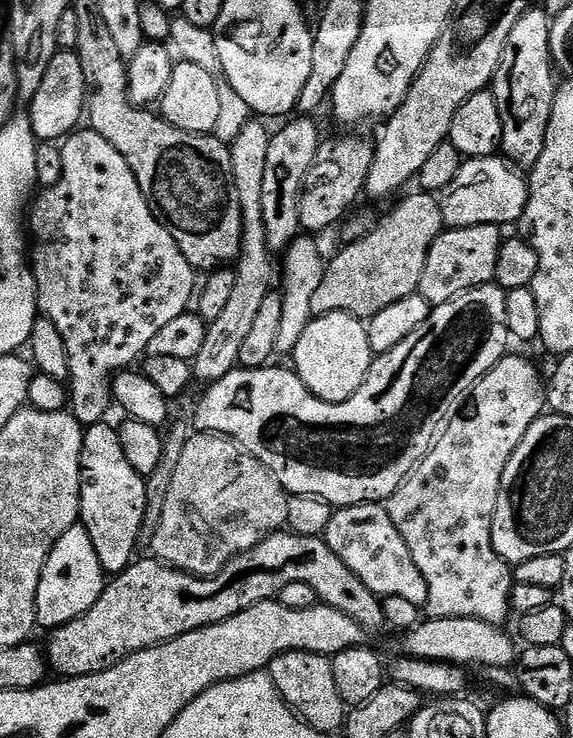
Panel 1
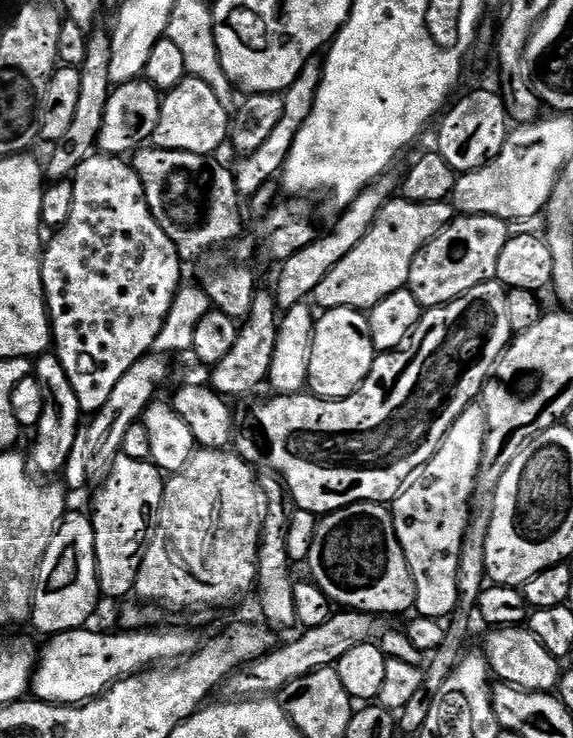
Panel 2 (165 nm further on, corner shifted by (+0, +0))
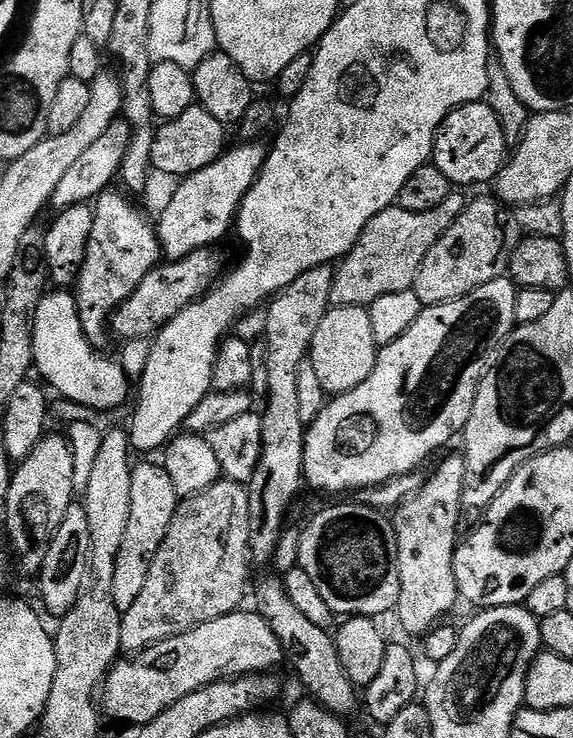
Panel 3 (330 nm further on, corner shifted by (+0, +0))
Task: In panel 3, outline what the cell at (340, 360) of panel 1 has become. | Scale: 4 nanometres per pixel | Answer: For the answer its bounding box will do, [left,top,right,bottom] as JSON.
[310,307,378,397]

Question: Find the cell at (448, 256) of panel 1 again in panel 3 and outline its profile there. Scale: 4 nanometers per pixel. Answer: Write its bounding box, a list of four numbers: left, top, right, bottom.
[414,199,518,305]

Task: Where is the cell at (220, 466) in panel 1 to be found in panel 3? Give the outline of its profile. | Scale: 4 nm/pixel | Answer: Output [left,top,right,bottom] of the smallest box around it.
[121,478,251,654]

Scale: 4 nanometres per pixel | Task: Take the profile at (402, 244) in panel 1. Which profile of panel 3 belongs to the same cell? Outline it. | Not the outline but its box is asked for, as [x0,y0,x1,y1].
[330,194,466,308]

